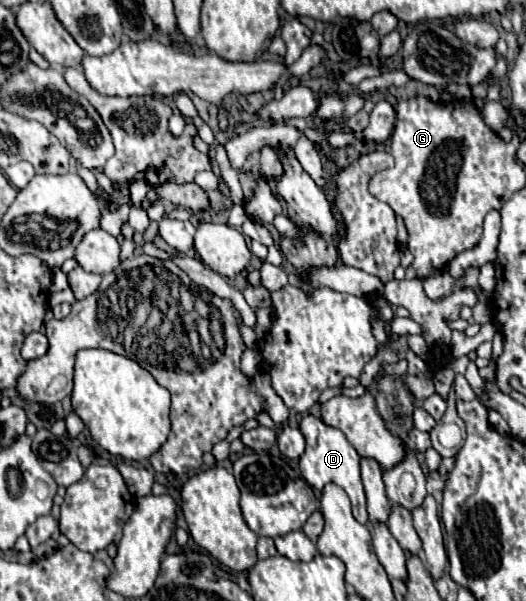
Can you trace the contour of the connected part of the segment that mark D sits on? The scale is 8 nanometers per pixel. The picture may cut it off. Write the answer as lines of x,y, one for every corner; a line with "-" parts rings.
305,414
301,418
299,430
305,436
305,452
299,456
299,470
301,476
309,482
311,488
321,490
325,484
333,482
337,486
341,486
351,504
353,504
353,516
361,522
367,524
367,508
365,508
365,492
363,492
363,484
361,484
361,474
359,474
359,454
357,450
351,446
351,442
347,440
347,436
333,426
327,426
321,418
313,416
313,414

